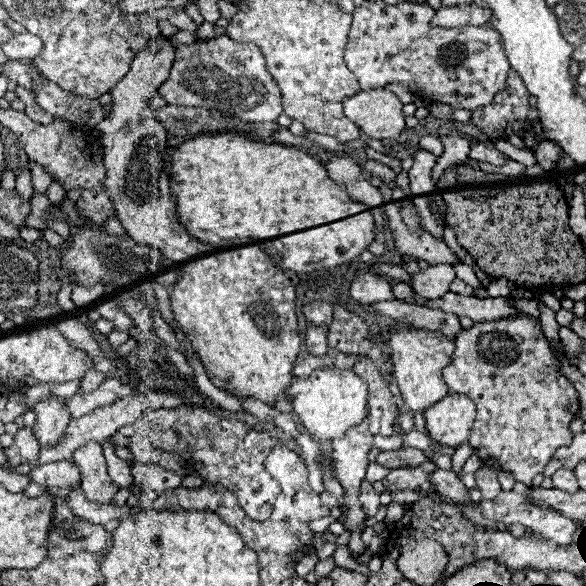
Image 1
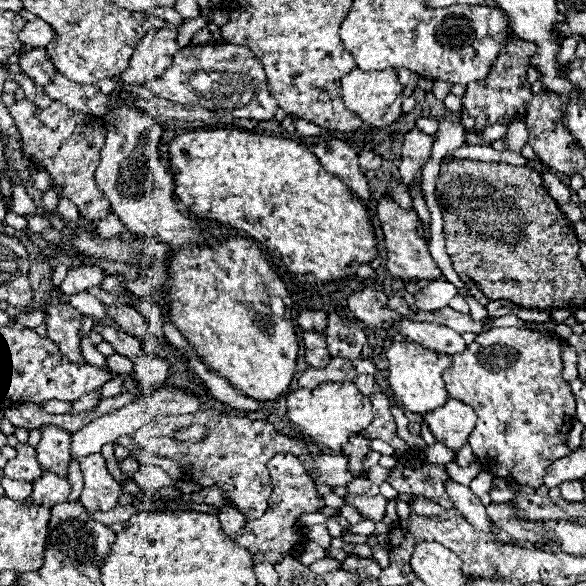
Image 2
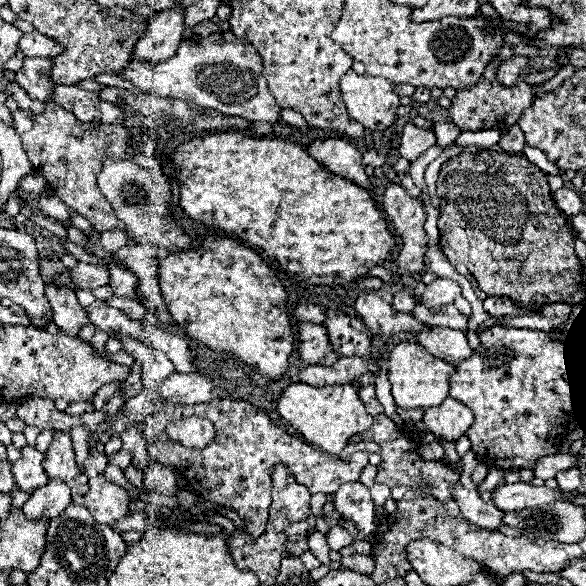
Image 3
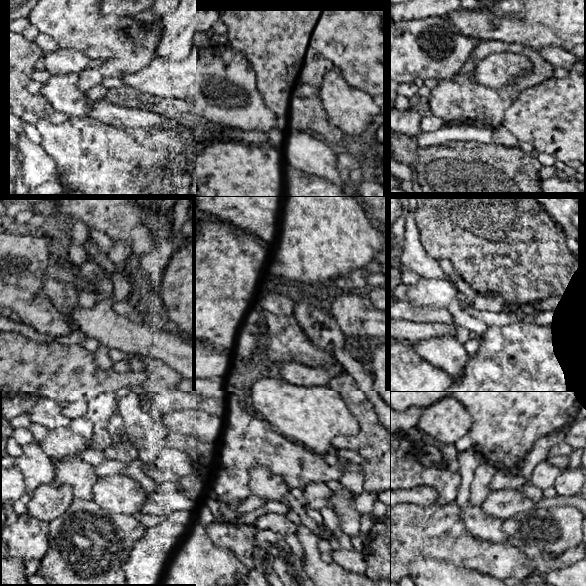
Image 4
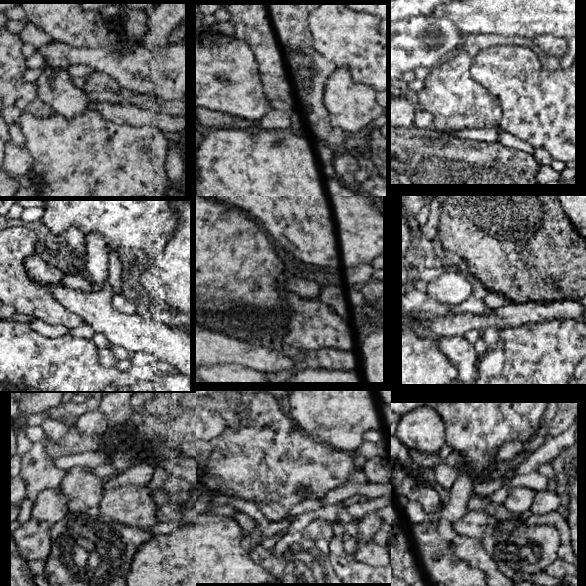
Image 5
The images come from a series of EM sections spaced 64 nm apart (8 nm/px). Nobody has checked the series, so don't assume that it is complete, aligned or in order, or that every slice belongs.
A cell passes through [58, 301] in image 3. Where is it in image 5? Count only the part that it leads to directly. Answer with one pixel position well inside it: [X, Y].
[36, 267]

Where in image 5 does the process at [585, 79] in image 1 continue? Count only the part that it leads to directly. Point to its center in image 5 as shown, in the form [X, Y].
[558, 46]

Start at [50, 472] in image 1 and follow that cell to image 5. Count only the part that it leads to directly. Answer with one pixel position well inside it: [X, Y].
[51, 508]

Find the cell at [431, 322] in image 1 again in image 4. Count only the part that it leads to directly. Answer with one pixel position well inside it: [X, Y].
[445, 352]

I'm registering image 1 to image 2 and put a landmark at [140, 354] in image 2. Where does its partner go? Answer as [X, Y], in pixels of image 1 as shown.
[138, 338]

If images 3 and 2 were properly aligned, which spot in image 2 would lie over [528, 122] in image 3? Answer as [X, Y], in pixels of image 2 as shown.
[533, 122]

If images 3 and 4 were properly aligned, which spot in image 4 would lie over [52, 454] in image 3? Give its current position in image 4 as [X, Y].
[57, 451]

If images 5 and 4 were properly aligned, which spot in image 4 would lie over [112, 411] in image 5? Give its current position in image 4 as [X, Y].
[99, 411]

